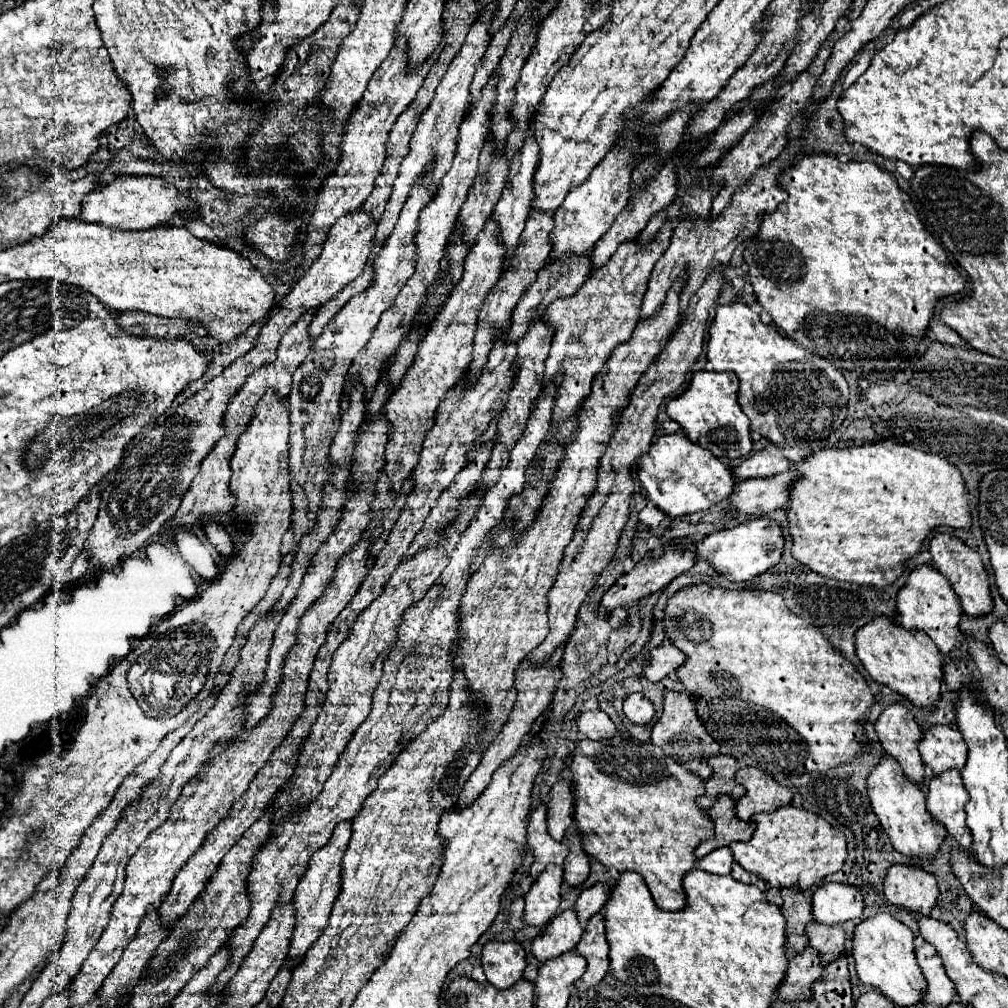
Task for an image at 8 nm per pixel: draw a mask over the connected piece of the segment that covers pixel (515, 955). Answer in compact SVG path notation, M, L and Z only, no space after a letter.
M489 941L483 947L481 963L487 981L497 989L509 989L511 985L515 985L521 979L523 969L527 967L525 951L517 941Z

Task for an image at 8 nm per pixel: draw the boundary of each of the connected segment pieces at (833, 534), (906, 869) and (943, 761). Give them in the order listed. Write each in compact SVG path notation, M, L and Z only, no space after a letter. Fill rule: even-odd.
M877 439L873 443L865 443L865 445L857 445L857 447L845 447L845 449L837 449L837 447L823 449L823 451L807 455L803 461L795 463L795 469L801 473L801 479L793 481L789 487L789 507L787 507L787 521L789 523L787 523L787 529L791 535L791 555L793 555L793 559L797 559L807 569L811 569L819 575L825 575L825 577L833 577L837 581L853 581L853 583L861 583L861 585L885 587L901 575L903 561L911 559L919 551L921 541L935 527L947 525L953 529L967 529L971 525L969 499L967 499L967 491L965 491L965 483L963 483L961 473L953 465L949 465L949 461L941 459L939 455L925 453L925 451L913 449L909 445L899 445L891 439Z
M891 865L883 885L889 903L913 913L931 913L939 897L935 875L915 865Z
M933 725L925 729L919 741L919 751L923 763L929 765L935 775L955 767L961 769L967 759L963 735L953 725Z

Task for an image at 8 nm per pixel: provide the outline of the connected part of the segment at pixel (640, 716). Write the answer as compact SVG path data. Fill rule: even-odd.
M631 693L625 701L623 701L623 713L629 721L633 723L649 723L655 715L655 707L653 703L641 695L641 693Z

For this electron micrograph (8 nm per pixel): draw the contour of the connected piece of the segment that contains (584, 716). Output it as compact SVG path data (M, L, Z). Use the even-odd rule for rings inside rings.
M601 709L595 711L583 711L577 717L577 727L579 727L579 735L593 739L593 741L601 741L607 737L615 735L615 725L609 719L609 715Z

